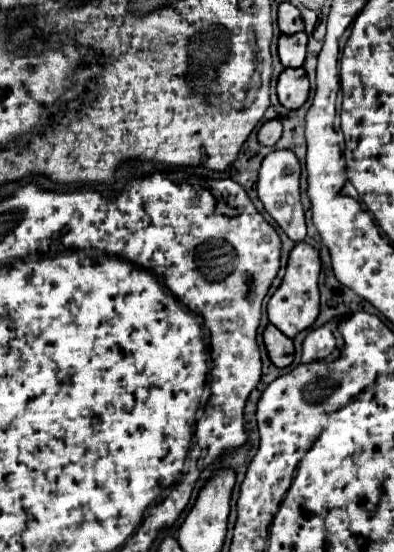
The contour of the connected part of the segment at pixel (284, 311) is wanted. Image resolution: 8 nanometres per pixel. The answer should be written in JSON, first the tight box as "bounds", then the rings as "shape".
{"bounds":[268,243,322,337],"shape":[[[298,243],[292,249],[282,285],[278,287],[278,291],[272,295],[272,299],[268,303],[268,319],[284,335],[294,337],[296,333],[308,329],[316,321],[316,317],[320,313],[320,291],[318,291],[320,269],[322,269],[322,261],[320,261],[318,249],[314,249],[308,243]]]}

